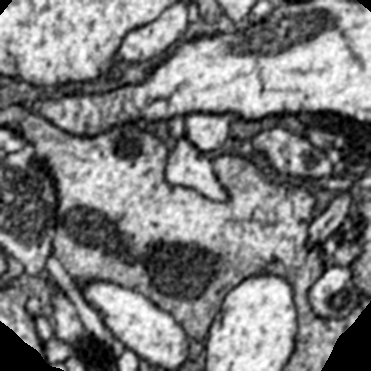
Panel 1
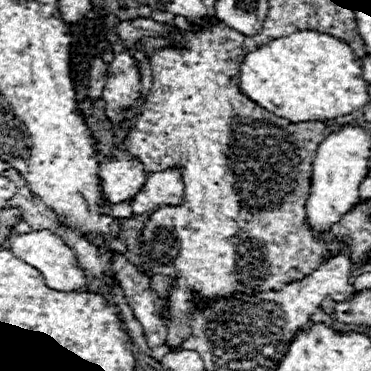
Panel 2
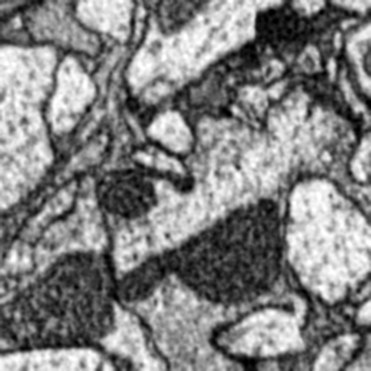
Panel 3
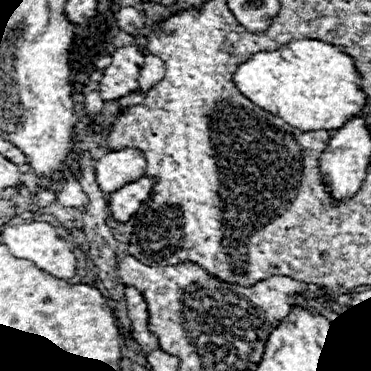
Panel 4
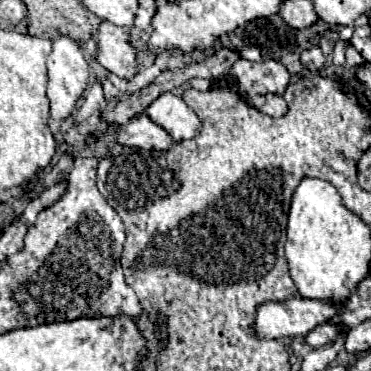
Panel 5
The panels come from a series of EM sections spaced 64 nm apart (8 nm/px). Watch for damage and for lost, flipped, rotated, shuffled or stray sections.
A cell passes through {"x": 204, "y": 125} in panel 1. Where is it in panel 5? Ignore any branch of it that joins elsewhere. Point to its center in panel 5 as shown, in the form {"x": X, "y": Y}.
{"x": 180, "y": 121}

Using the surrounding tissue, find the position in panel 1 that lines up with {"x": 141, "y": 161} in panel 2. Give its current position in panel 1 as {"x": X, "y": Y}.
{"x": 222, "y": 150}

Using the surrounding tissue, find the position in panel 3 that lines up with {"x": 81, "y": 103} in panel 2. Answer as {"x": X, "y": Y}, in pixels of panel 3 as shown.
{"x": 226, "y": 70}

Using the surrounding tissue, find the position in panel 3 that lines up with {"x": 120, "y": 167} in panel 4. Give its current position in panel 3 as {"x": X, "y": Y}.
{"x": 176, "y": 131}

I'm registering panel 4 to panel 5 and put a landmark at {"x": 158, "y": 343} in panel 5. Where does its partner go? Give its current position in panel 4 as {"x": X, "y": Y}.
{"x": 316, "y": 278}

